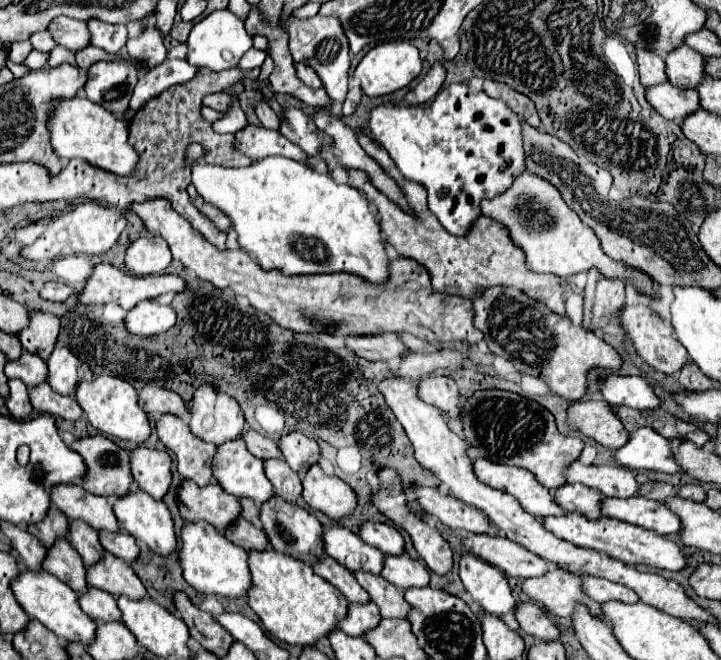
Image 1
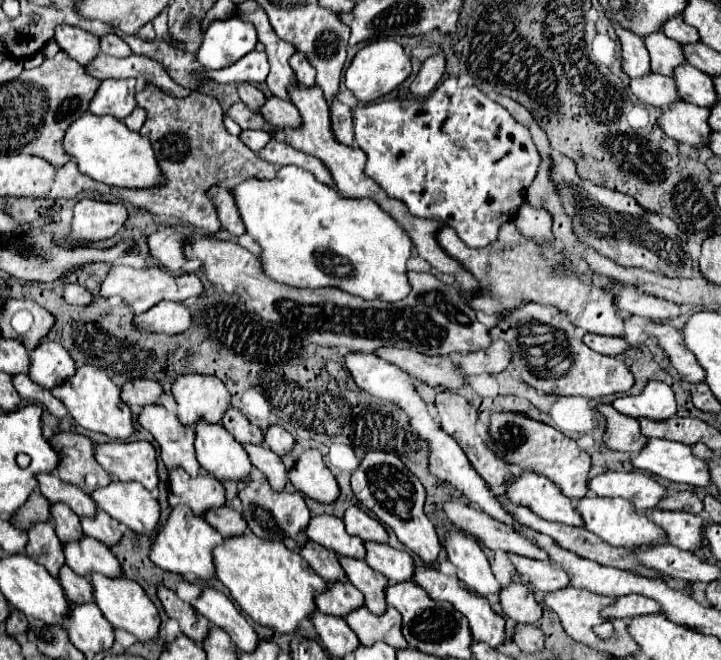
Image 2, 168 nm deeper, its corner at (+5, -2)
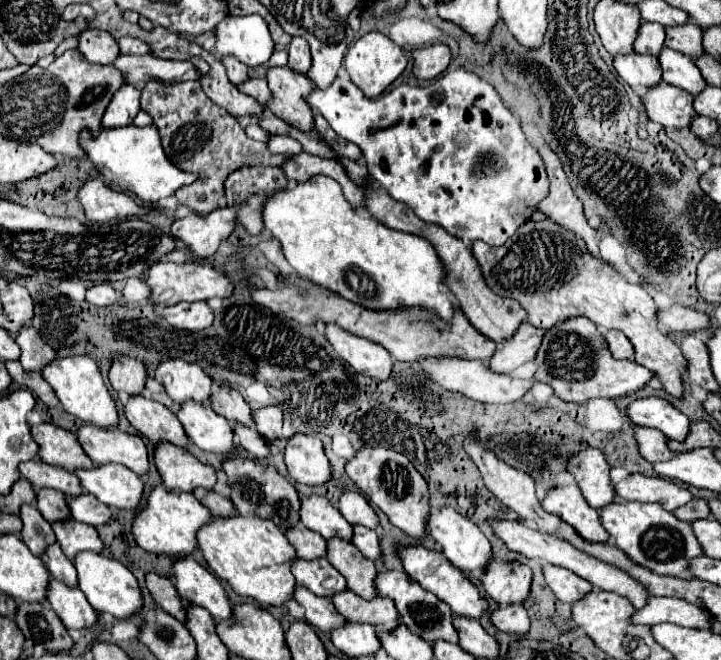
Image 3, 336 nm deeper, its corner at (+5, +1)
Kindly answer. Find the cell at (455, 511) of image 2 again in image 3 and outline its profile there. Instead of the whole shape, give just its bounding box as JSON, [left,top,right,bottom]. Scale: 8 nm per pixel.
[491,519,649,607]

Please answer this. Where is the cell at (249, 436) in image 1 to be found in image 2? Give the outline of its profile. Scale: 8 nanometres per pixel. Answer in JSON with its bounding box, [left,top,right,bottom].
[221,406,263,444]

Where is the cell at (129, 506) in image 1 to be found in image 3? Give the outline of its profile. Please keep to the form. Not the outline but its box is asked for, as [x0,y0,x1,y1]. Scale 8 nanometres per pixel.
[77,465,143,509]

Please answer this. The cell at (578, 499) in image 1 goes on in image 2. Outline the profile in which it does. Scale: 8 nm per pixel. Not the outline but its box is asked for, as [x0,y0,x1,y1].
[575,494,667,550]

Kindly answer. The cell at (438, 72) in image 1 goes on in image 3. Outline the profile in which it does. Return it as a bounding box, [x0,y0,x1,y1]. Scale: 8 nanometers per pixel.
[413,43,451,81]

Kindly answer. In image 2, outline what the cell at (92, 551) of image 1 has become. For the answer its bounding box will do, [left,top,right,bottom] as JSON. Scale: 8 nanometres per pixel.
[51,502,83,542]

